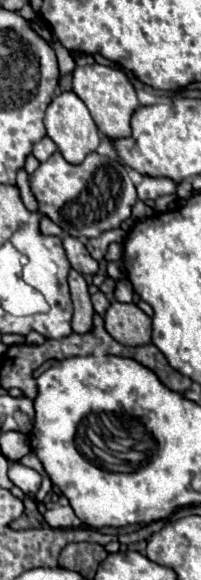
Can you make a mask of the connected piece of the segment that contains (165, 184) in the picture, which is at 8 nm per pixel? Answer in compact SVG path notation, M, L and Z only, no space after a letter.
M144 176L140 184L136 186L140 200L156 200L160 196L172 194L176 190L176 184L170 178L150 178Z

